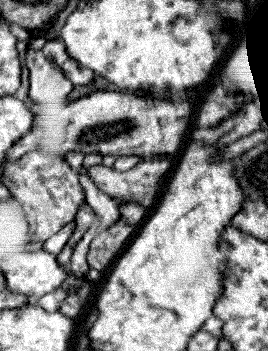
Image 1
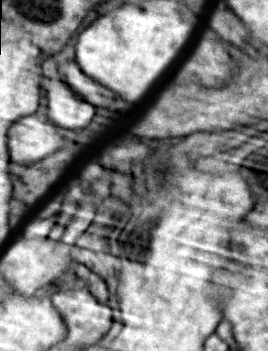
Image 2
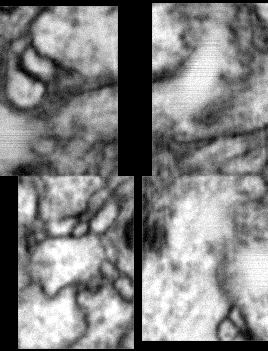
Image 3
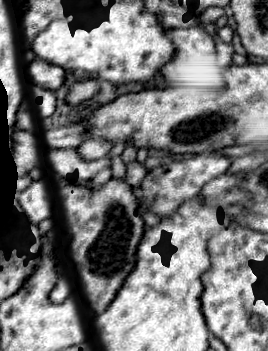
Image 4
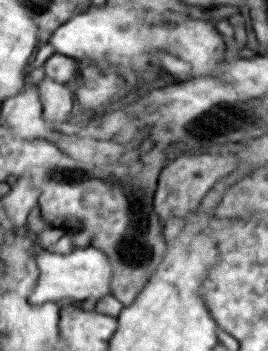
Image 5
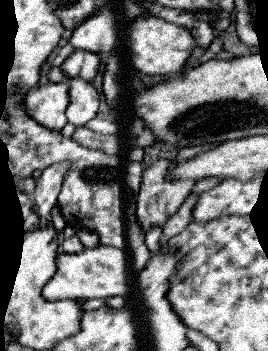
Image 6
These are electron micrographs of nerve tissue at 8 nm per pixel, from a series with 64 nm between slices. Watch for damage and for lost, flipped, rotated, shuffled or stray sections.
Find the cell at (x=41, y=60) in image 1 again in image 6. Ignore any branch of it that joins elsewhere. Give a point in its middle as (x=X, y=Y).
(x=84, y=100)

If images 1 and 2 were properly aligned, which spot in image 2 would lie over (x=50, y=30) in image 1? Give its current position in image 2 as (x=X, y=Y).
(x=63, y=48)

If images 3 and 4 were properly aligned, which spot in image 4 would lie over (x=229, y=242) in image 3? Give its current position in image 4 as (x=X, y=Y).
(x=216, y=270)

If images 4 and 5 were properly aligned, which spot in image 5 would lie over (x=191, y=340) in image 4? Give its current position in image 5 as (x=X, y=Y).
(x=202, y=337)

